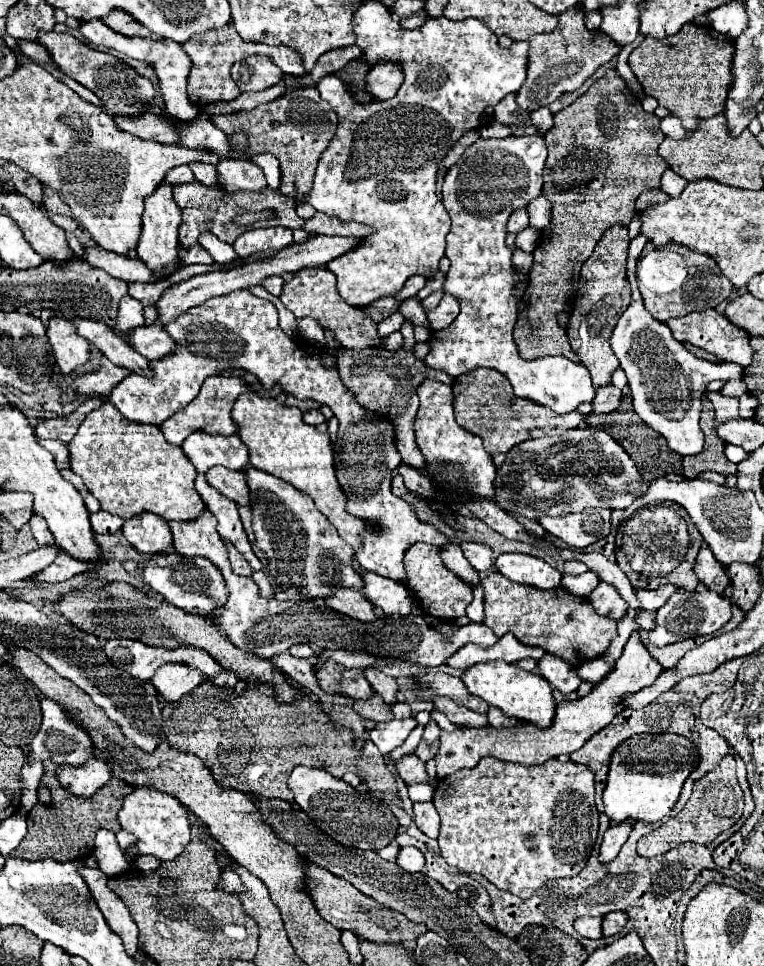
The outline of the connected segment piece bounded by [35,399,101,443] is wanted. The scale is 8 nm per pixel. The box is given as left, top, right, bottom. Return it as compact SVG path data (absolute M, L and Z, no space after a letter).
M87 399L83 401L71 415L67 417L57 417L57 419L43 419L35 427L35 437L37 439L59 439L63 443L69 443L73 435L77 433L79 425L83 419L93 411L101 407L101 399Z

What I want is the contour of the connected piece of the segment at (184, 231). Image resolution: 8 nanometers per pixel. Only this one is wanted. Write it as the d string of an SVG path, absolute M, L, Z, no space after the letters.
M195 179L191 183L175 185L173 187L173 199L175 199L177 207L183 211L183 223L179 225L179 245L181 245L181 249L189 249L193 245L199 245L199 235L205 233L205 231L217 235L225 243L235 243L235 239L243 231L247 231L249 227L237 227L233 223L233 217L237 213L245 213L245 211L263 211L263 209L277 211L275 219L261 219L261 221L253 223L251 227L259 227L259 225L285 225L289 229L301 229L305 225L305 219L301 219L295 213L295 203L287 201L281 193L277 193L273 189L265 189L261 193L247 193L247 191L229 193L227 189L221 189L219 185L207 187L207 185L199 183Z

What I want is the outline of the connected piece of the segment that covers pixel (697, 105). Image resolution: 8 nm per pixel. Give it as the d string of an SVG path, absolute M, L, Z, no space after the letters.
M687 23L679 33L657 41L653 37L643 39L643 43L629 55L629 65L645 89L645 95L655 97L661 107L667 107L681 125L693 131L699 119L713 117L723 111L733 61L733 41L715 33L709 25Z

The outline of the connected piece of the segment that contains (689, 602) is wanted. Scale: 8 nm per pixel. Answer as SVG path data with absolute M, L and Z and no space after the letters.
M677 589L667 605L663 605L657 615L655 615L655 627L653 631L649 631L649 641L657 647L665 647L677 641L685 641L697 635L711 635L717 629L721 629L727 621L731 619L731 601L711 593L711 591L703 591L703 593L695 593L695 591L683 591Z

